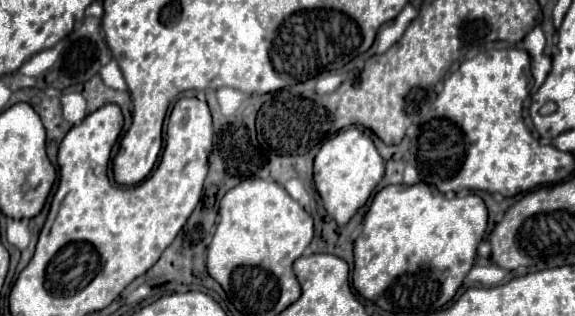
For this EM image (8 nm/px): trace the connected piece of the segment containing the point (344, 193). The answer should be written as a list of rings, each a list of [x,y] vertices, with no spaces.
[[[350,127],[346,131],[330,137],[318,151],[314,159],[314,185],[322,199],[324,209],[330,217],[344,227],[350,217],[368,201],[374,187],[384,175],[384,159],[376,151],[372,139],[364,133],[362,127]]]

